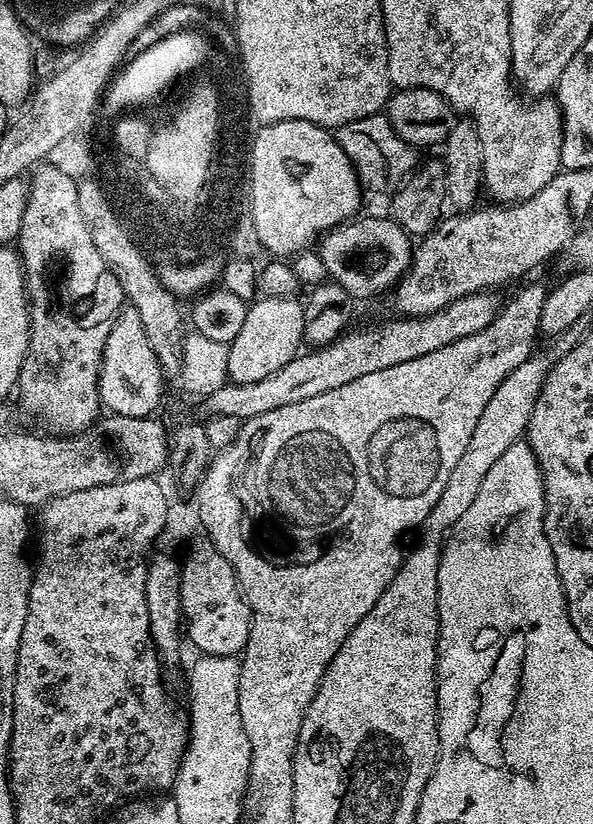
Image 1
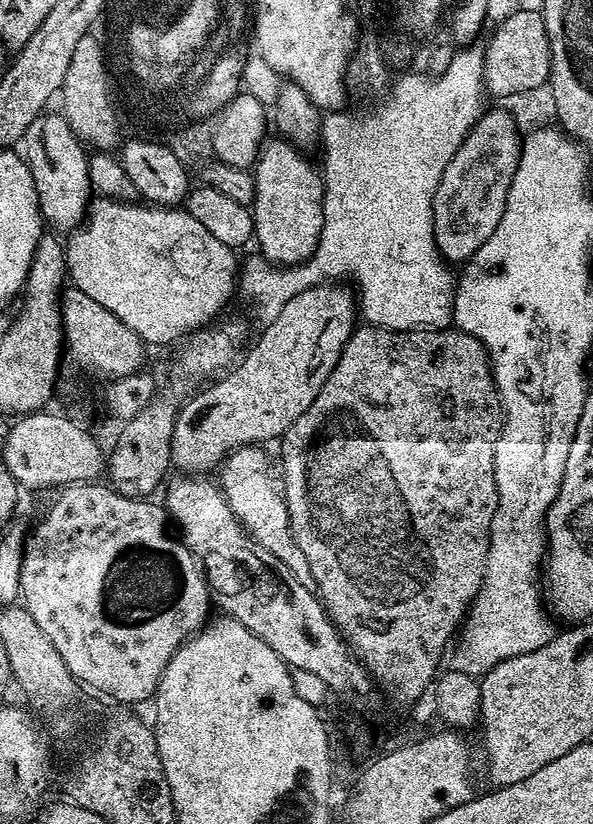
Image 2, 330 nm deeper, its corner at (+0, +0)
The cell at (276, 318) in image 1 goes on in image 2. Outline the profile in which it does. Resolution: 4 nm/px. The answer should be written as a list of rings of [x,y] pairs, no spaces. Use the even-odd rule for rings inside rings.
[[[283,138],[275,139],[269,139],[256,158],[256,197],[250,211],[254,240],[260,243],[264,259],[287,266],[310,259],[318,246],[324,217],[324,178],[301,149]]]

